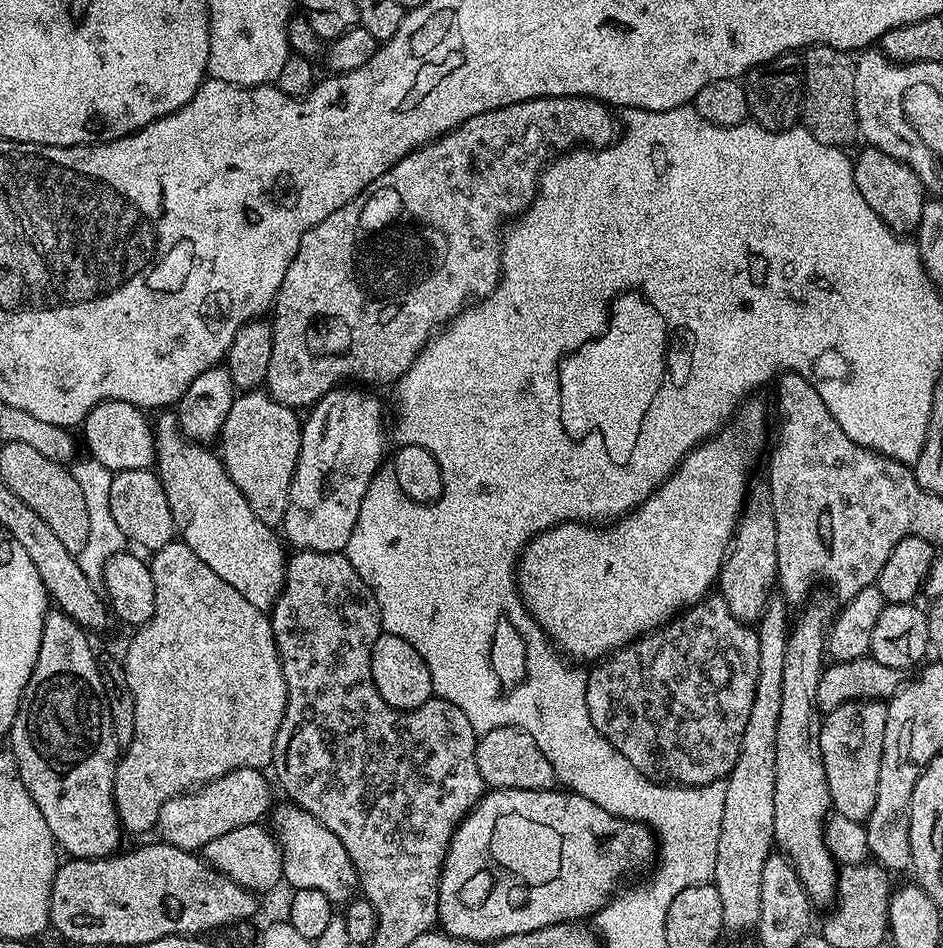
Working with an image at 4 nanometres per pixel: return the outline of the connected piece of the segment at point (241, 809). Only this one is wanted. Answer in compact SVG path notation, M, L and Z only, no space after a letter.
M239 768L222 778L199 785L191 792L170 798L160 807L158 814L156 828L160 832L159 839L187 852L196 852L214 842L214 838L230 830L238 830L238 826L261 823L274 808L273 785L270 780L268 785L264 775L259 768Z

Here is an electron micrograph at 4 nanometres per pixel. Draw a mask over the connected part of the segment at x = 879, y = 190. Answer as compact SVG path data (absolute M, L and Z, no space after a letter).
M871 146L865 149L860 157L858 155L855 157L852 169L854 170L854 182L862 198L866 198L866 206L870 206L870 210L874 210L874 214L882 218L882 222L891 232L915 233L922 218L922 206L926 199L923 182L918 178L918 174L914 174L914 170L910 170L910 166L890 158L890 154Z

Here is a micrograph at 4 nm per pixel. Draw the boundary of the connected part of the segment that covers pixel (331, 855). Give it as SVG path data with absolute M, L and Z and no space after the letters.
M277 803L270 816L271 831L284 856L283 883L288 883L292 890L322 890L322 894L326 894L326 898L336 906L353 899L358 892L358 881L354 862L350 862L350 854L346 854L346 846L342 846L342 842L338 842L338 838L334 838L318 818L314 818L314 814L302 810L298 804L283 803Z

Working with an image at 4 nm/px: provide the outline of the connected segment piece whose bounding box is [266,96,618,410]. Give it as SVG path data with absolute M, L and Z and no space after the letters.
M539 96L526 102L502 106L498 110L490 110L486 114L478 114L462 122L445 136L440 136L406 154L406 158L390 166L386 174L370 182L370 186L366 186L362 194L346 202L346 206L334 210L330 218L322 218L318 226L306 230L306 234L302 234L302 242L298 242L298 254L294 254L286 270L286 278L282 278L282 286L278 290L274 305L276 317L271 317L270 320L274 351L270 353L270 370L266 381L268 395L287 408L304 410L317 404L331 388L345 382L363 382L372 386L372 383L391 385L402 379L406 370L410 370L414 358L418 358L418 354L428 345L437 329L447 325L458 313L469 307L470 301L479 301L496 289L496 283L500 280L500 246L502 229L505 227L504 220L511 221L513 218L523 217L524 211L536 198L540 174L549 163L550 157L553 154L563 154L577 146L591 146L597 150L607 148L618 136L618 120L617 117L616 120L612 117L612 112L613 109L609 105L592 100L589 96Z

